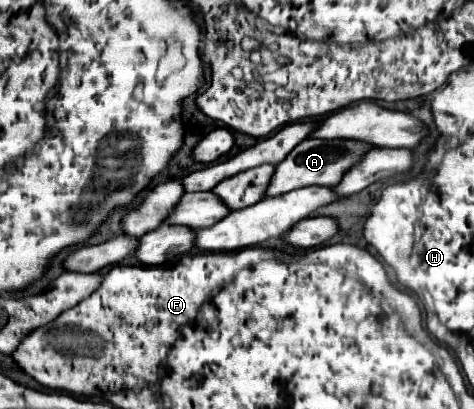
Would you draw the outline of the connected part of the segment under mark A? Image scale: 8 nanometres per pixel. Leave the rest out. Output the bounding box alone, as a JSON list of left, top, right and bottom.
[266,140,370,196]

